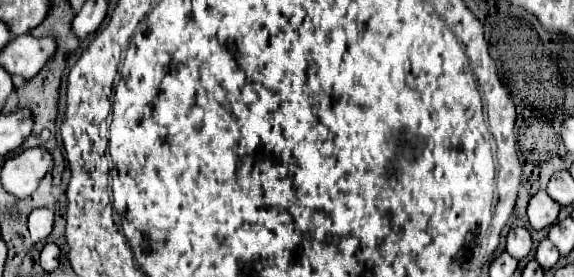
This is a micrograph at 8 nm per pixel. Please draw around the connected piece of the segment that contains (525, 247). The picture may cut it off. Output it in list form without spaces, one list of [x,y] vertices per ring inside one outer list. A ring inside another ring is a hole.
[[[512,228],[506,236],[506,252],[512,254],[516,260],[522,260],[532,250],[532,238],[526,228]]]

